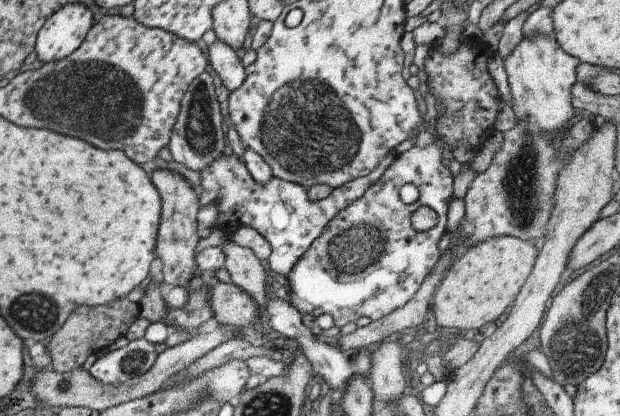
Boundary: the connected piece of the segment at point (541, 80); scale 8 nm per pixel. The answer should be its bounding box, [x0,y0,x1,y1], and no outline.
[458,33,580,248]

